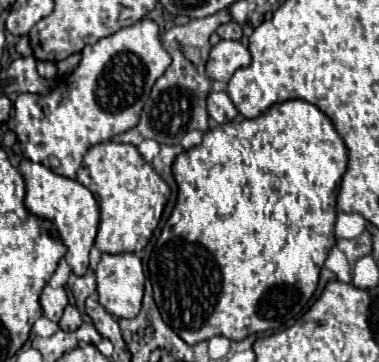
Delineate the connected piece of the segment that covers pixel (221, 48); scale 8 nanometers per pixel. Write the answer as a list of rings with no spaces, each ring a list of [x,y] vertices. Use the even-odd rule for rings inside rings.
[[[220,40],[210,52],[210,58],[206,62],[206,74],[210,80],[228,82],[232,78],[232,74],[238,68],[248,66],[250,60],[252,60],[252,56],[242,42]]]

